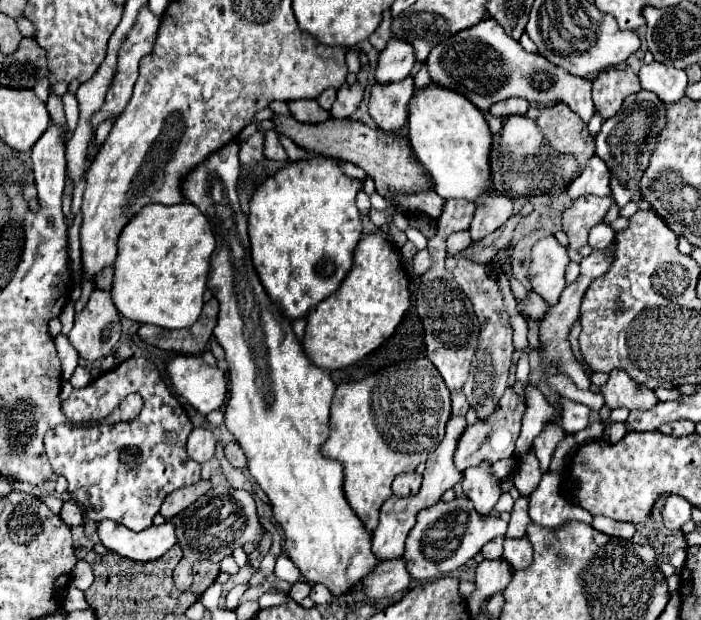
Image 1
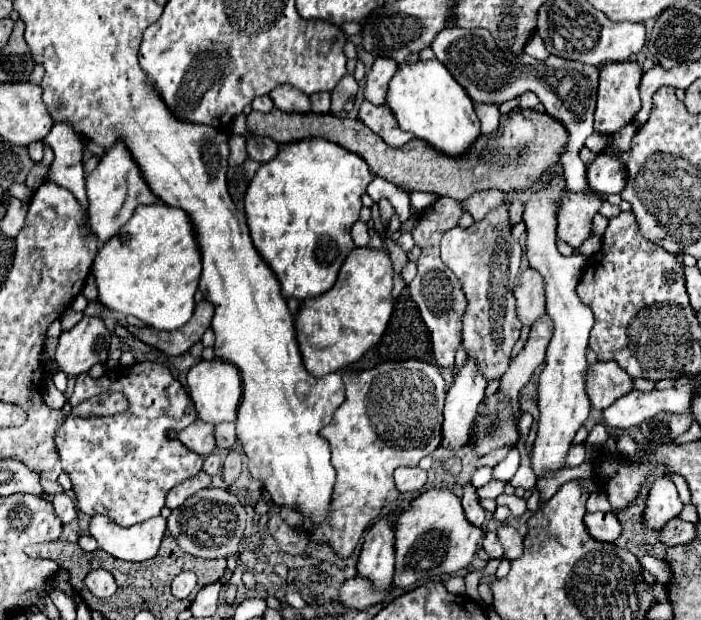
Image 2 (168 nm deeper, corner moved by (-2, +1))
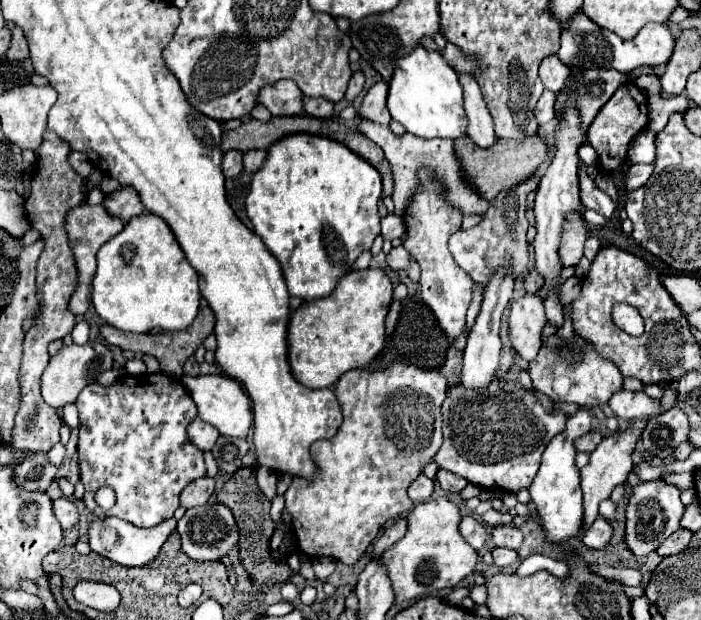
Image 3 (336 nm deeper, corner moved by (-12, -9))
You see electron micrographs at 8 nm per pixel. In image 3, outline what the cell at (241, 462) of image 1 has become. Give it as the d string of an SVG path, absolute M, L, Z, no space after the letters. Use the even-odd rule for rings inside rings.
M240 468L232 474L232 478L224 484L224 488L218 492L218 502L226 504L234 518L236 524L240 526L240 558L248 574L258 580L260 584L276 584L276 582L286 582L292 574L292 570L280 566L270 554L268 554L268 542L274 532L274 522L270 520L270 502L264 498L264 494L256 486L256 470L254 468Z

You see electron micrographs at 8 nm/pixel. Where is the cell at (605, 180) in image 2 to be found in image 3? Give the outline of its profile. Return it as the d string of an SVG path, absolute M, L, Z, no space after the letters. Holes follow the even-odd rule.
M634 164L630 166L626 178L624 178L624 192L632 192L632 190L638 190L640 186L644 186L644 182L650 178L652 174L652 164Z

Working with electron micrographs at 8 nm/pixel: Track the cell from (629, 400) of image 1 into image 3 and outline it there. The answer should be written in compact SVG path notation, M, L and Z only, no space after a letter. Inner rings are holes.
M556 334L542 344L540 354L530 362L528 374L534 382L534 388L554 402L574 402L580 406L606 406L610 398L622 390L624 378L614 362L608 362L592 350L592 344L584 342L580 336L572 344L560 344Z

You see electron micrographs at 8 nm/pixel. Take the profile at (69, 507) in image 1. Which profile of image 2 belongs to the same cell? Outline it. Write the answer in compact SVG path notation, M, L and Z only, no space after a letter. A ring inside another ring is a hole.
M64 492L64 494L56 494L52 498L52 504L54 504L54 510L56 510L56 516L68 524L76 518L76 506L74 506L74 500Z

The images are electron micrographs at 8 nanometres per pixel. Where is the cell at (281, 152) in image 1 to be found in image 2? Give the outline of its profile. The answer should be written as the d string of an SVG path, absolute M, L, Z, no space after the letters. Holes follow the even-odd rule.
M252 136L246 140L246 152L250 160L264 164L278 154L278 144L266 136Z

